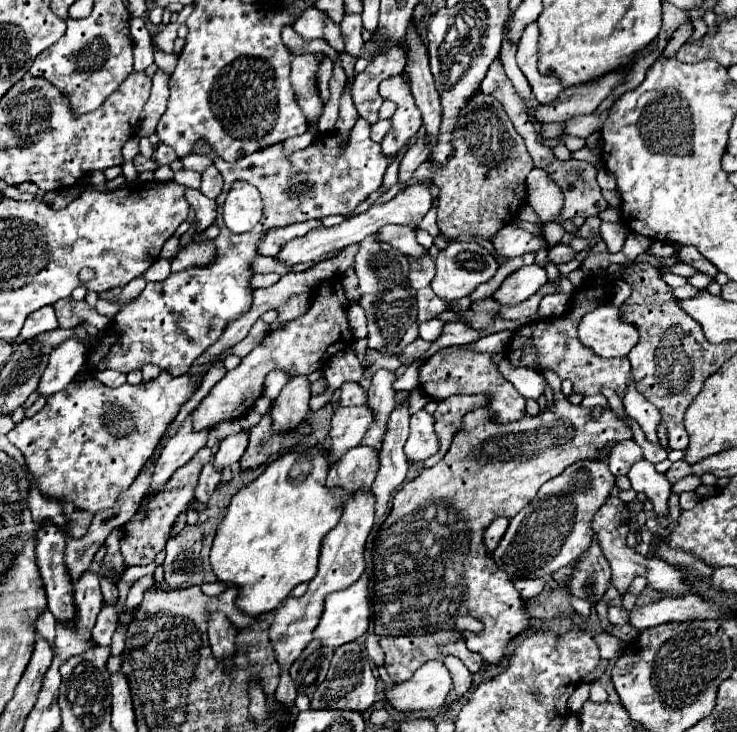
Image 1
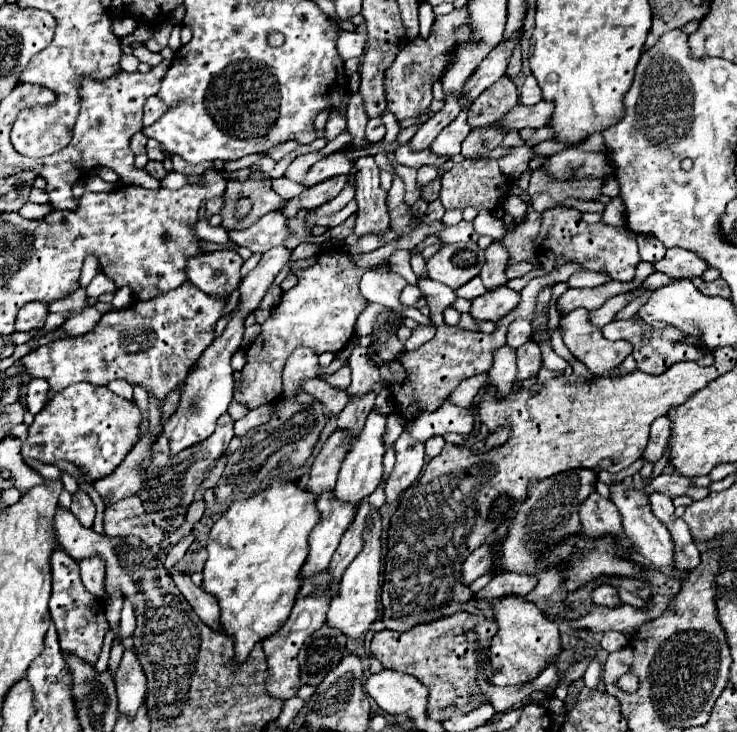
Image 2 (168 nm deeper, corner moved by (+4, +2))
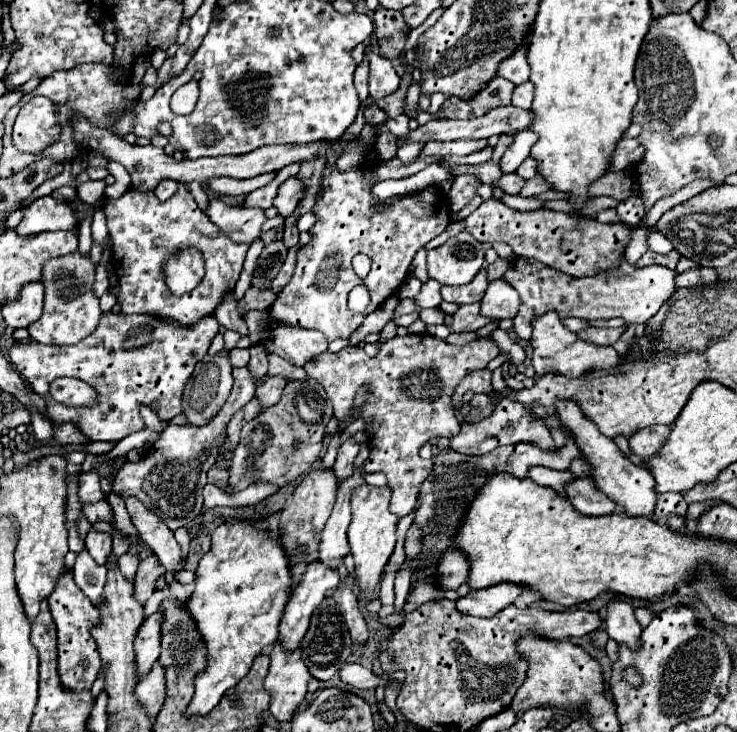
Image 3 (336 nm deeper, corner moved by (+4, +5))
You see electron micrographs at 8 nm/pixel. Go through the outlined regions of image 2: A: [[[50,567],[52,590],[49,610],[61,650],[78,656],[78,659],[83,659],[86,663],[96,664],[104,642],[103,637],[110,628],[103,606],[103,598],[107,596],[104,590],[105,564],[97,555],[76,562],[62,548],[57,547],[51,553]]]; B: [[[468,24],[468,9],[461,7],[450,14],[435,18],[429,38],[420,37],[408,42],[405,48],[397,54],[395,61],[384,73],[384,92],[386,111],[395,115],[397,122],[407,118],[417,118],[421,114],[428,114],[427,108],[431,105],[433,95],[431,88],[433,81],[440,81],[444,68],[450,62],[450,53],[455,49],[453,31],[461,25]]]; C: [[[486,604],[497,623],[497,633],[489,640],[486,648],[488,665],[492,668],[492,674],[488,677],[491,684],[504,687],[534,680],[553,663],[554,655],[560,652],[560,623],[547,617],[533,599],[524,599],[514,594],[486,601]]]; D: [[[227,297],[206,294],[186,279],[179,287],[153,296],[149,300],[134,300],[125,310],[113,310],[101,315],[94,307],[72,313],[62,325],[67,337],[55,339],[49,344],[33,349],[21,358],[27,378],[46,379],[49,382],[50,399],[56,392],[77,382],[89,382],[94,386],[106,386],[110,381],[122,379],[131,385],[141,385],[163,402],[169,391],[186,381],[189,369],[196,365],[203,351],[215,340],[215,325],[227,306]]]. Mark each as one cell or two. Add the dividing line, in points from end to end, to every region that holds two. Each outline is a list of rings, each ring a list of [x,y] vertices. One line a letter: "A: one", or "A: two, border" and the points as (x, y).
A: two, border (78, 562), (82, 585), (94, 597), (102, 599)
B: one
C: one
D: two, border (102, 315), (91, 331), (80, 335), (67, 336)

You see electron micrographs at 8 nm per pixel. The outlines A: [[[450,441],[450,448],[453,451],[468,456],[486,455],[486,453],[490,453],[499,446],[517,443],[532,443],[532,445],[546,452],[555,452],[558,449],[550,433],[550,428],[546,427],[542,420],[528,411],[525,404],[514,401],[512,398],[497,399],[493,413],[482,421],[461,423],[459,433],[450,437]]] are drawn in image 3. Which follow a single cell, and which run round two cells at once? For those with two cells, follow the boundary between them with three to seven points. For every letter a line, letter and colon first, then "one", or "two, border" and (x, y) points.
A: one

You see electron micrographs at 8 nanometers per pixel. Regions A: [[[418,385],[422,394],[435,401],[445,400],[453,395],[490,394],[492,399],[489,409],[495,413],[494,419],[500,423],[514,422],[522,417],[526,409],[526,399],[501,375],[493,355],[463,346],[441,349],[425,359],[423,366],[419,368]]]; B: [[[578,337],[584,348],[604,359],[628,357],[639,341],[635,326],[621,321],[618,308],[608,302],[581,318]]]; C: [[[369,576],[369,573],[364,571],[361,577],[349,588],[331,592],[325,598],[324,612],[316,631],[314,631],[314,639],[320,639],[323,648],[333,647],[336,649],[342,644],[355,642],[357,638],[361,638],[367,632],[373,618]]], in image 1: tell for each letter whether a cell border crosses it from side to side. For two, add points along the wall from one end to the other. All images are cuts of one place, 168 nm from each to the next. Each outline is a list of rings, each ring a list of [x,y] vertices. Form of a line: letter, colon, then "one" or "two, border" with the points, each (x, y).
A: one
B: one
C: one

